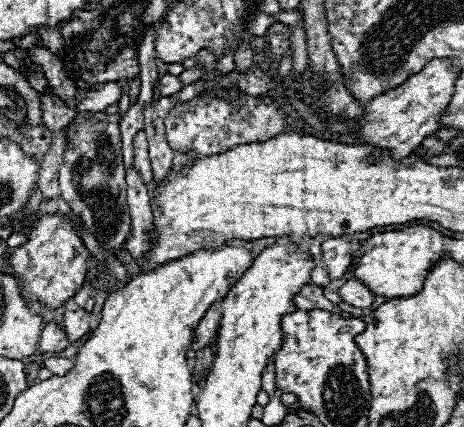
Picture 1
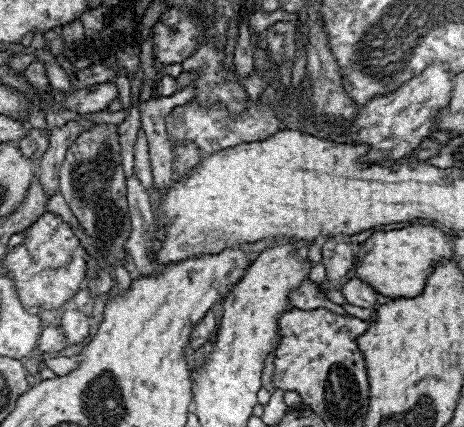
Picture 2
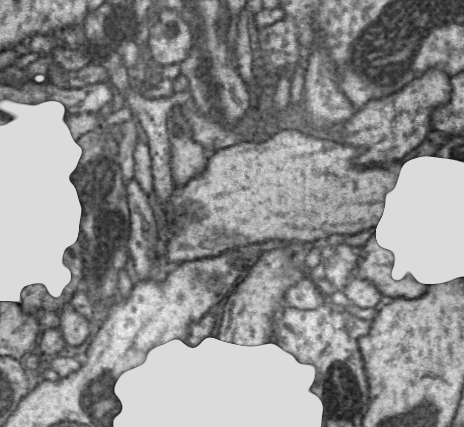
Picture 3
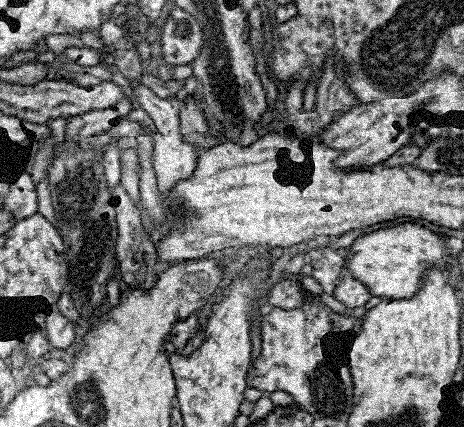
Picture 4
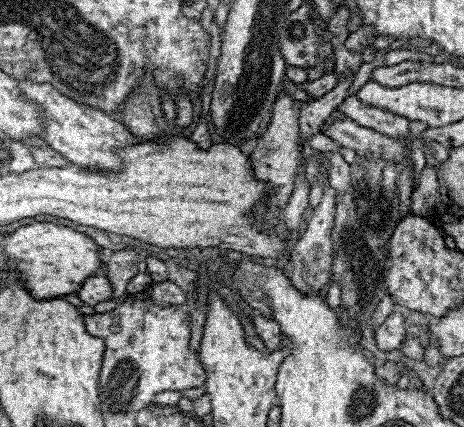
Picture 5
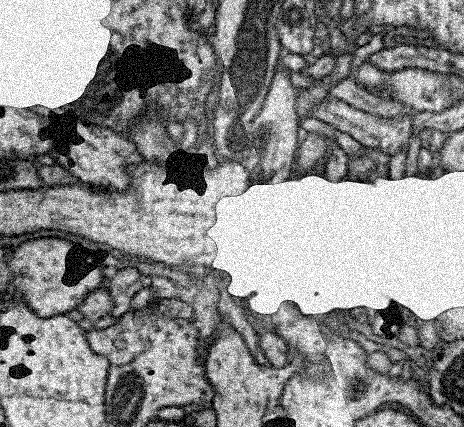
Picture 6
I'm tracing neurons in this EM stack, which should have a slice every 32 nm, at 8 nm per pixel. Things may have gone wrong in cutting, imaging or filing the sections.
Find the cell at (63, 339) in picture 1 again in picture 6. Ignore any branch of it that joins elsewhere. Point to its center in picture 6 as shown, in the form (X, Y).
(408, 335)

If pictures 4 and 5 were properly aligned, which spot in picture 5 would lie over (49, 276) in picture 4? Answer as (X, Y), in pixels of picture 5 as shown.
(400, 275)

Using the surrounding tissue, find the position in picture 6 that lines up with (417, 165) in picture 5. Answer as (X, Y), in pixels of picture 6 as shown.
(412, 149)

